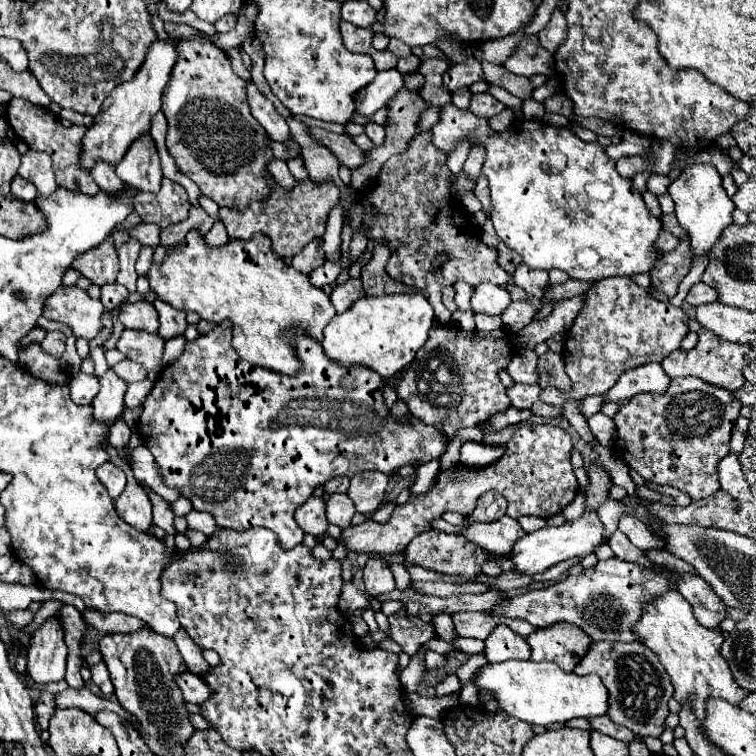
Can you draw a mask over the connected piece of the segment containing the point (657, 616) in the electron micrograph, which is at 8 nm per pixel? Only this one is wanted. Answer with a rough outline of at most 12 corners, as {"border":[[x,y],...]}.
{"border":[[669,591],[645,605],[635,633],[659,655],[703,731],[709,697],[741,705],[719,653],[723,633],[699,625]]}

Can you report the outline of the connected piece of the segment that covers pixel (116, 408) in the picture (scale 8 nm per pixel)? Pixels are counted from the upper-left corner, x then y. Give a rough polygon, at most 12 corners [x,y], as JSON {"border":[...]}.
{"border":[[107,369],[99,377],[93,417],[113,421],[123,411],[127,383]]}

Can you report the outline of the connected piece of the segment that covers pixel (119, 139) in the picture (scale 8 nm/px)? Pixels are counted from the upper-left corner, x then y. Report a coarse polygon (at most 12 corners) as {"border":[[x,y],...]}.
{"border":[[155,41],[81,141],[81,167],[117,165],[149,133],[177,61]]}

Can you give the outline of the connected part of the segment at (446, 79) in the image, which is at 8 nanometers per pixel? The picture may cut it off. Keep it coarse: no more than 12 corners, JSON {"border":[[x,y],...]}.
{"border":[[477,59],[449,67],[443,87],[449,93],[483,79]]}

